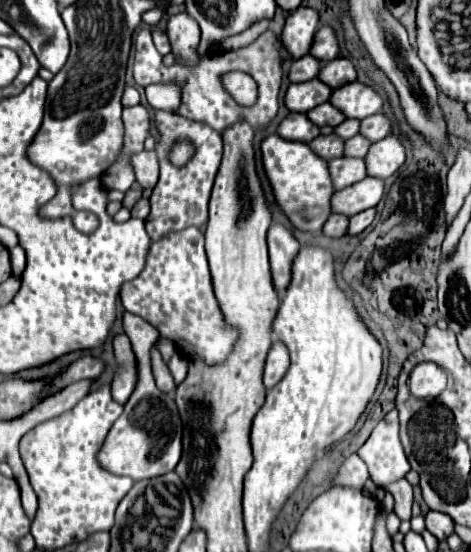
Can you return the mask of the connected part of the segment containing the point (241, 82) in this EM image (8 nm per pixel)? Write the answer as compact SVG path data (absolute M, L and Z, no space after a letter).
M226 72L224 76L220 76L222 86L226 88L226 92L240 104L240 106L254 106L256 104L256 82L252 76L244 74L244 72Z

